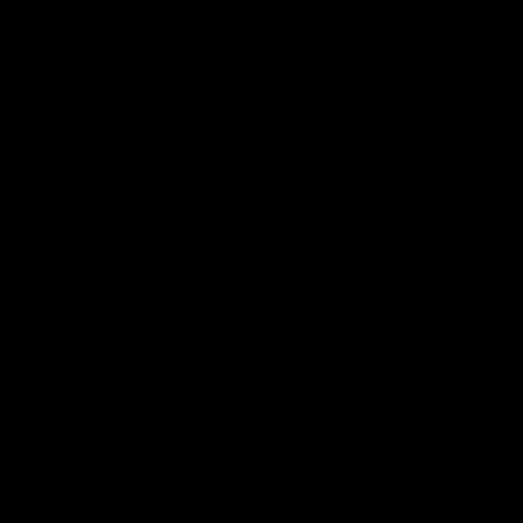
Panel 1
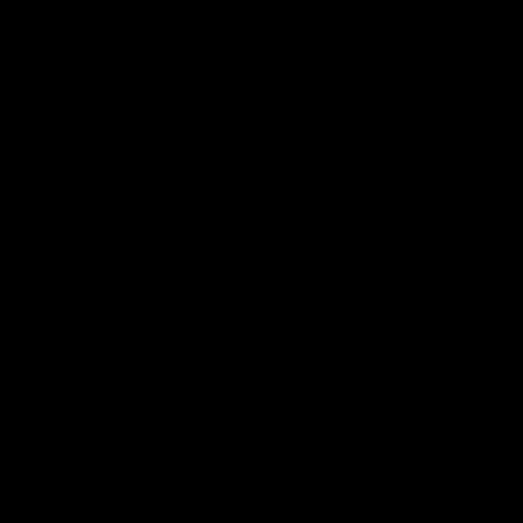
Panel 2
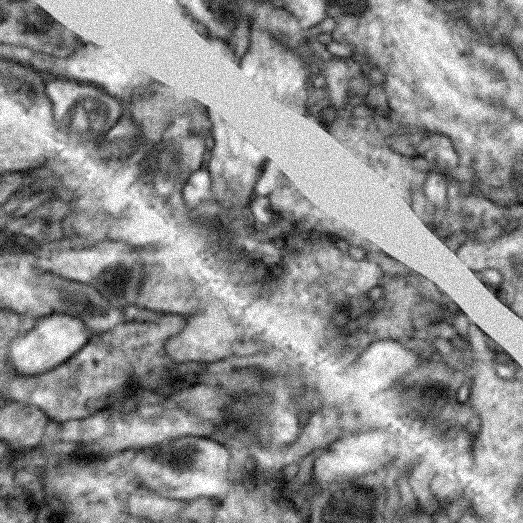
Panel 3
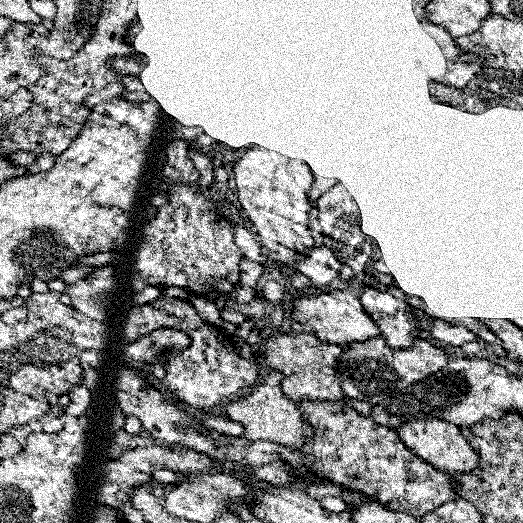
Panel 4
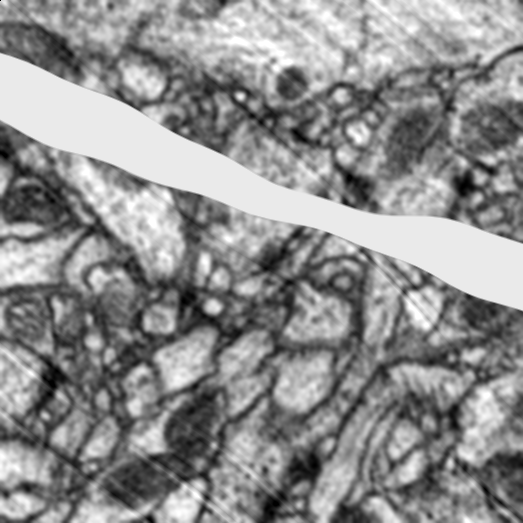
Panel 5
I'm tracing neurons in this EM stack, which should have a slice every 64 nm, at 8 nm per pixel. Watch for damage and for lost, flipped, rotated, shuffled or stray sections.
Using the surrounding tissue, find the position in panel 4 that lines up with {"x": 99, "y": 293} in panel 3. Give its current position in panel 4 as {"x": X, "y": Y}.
{"x": 394, "y": 391}

